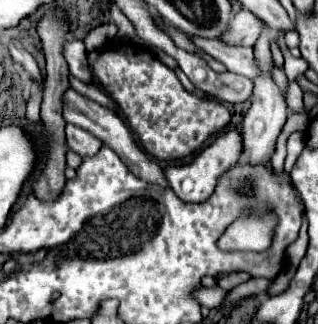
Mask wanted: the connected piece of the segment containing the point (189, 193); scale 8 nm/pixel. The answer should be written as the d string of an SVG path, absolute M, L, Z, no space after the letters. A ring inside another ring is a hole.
M236 128L236 130L228 130L226 134L218 136L206 150L202 150L196 156L196 160L190 166L170 166L170 168L164 168L164 174L170 182L170 188L180 200L192 202L192 204L206 202L214 194L214 188L220 176L224 176L228 170L232 170L238 164L240 154L242 154L242 144L238 142L238 128Z

